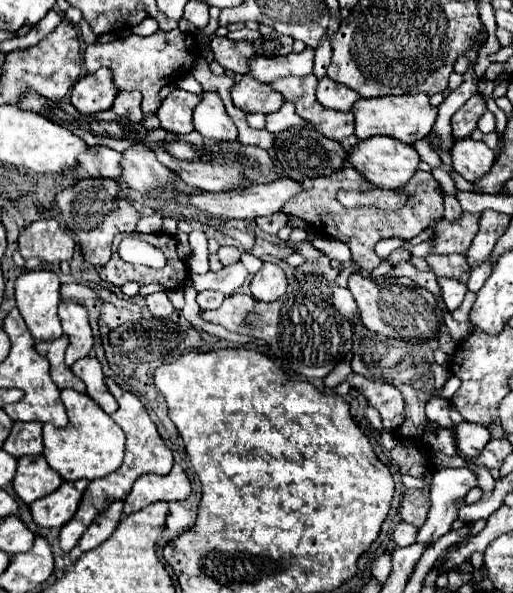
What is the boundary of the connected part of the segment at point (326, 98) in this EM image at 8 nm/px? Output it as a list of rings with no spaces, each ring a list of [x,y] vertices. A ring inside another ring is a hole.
[[[327,75],[319,79],[317,83],[317,101],[327,109],[339,109],[349,111],[355,101],[359,101],[361,95],[355,91],[349,91],[349,87],[343,87],[341,83],[335,83]]]

